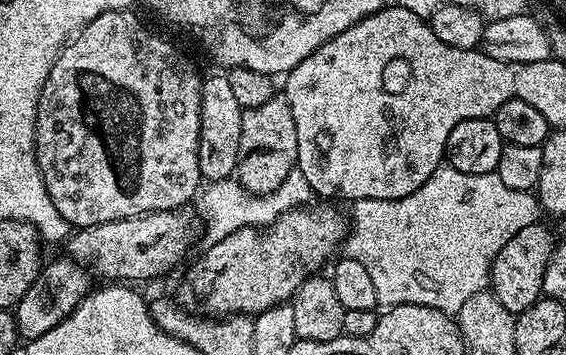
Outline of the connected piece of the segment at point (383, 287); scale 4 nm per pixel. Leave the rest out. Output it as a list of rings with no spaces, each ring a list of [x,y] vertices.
[[[440,165],[409,197],[400,199],[357,199],[349,211],[349,230],[343,240],[342,254],[361,261],[377,288],[379,307],[425,305],[448,313],[457,313],[473,293],[488,286],[491,266],[501,249],[525,225],[540,218],[539,200],[532,192],[509,189],[498,173],[461,173],[449,165]]]

